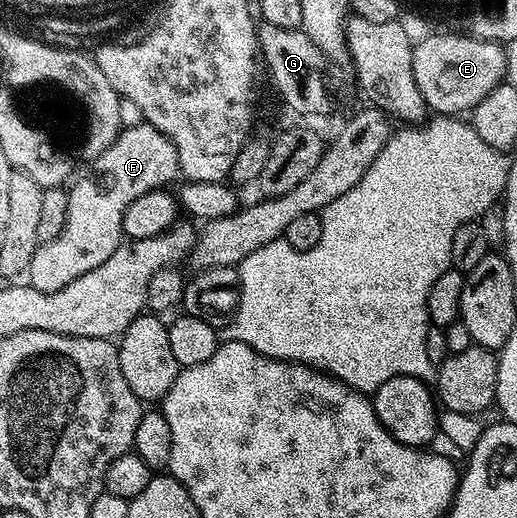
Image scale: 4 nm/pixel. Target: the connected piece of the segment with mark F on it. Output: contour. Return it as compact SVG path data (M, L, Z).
M143 121L137 126L126 126L121 129L120 134L96 158L91 159L88 174L84 174L80 179L77 177L71 183L72 191L68 194L68 207L64 210L64 227L57 232L56 238L41 241L39 248L34 252L34 260L30 260L26 278L38 292L58 292L60 288L66 288L70 280L78 280L78 276L86 276L90 268L98 268L98 264L103 264L125 241L124 217L126 208L151 190L159 190L167 187L167 182L172 182L175 178L181 177L180 161L178 152L174 148L172 139L168 138L158 128L154 128L149 122Z

